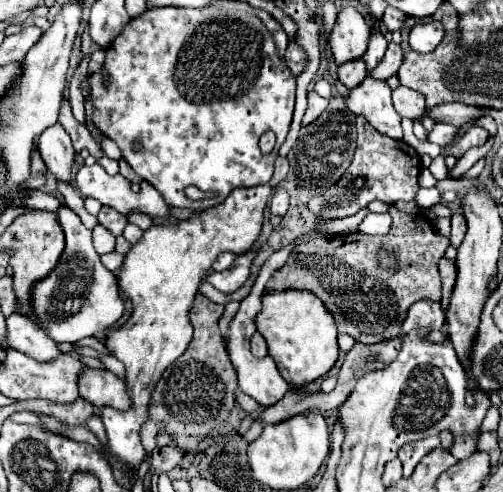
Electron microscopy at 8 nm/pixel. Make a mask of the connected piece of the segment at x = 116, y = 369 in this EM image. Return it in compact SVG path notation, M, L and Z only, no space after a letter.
M100 353L98 359L102 361L102 365L104 365L106 369L110 369L112 373L116 373L118 377L124 377L124 365L122 365L122 361L118 361L118 359L112 357L112 355L104 355L104 353Z

